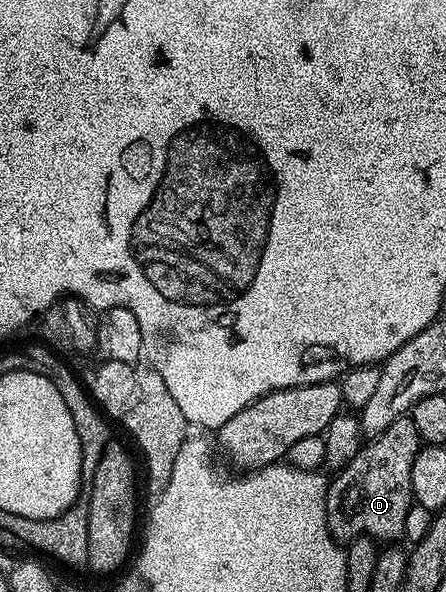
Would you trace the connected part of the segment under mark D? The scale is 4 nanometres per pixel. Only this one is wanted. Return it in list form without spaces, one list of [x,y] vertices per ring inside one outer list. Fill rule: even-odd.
[[[405,415],[380,436],[368,439],[353,462],[334,473],[335,480],[333,476],[327,486],[327,521],[336,542],[350,542],[359,536],[369,536],[376,542],[404,539],[405,516],[413,503],[413,460],[420,447],[417,426],[410,415]]]

